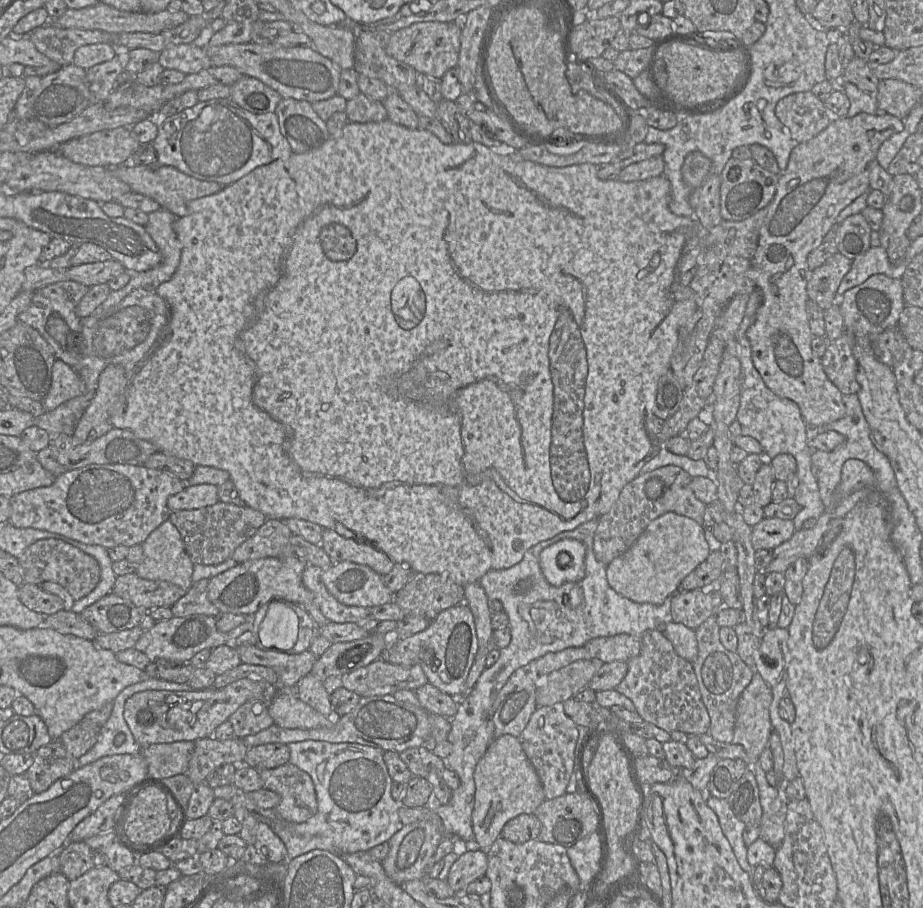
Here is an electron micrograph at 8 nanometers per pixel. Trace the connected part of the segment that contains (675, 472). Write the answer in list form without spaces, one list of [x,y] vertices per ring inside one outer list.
[[[668,465],[642,473],[627,483],[611,509],[598,518],[593,541],[596,559],[607,566],[625,553],[654,519],[668,512],[689,517],[704,526],[706,505],[696,498],[690,485],[691,479],[682,468]]]

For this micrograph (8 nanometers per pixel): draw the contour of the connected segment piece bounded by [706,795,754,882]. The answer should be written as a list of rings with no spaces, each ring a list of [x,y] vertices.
[[[706,795],[706,803],[716,813],[723,834],[728,839],[740,867],[750,874],[752,882],[754,867],[747,860],[747,847],[743,839],[746,825],[735,816],[727,799]]]

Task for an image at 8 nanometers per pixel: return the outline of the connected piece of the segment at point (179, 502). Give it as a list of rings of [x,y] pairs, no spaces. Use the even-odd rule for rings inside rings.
[[[199,484],[184,487],[180,492],[170,496],[167,500],[167,506],[171,512],[175,512],[211,506],[218,501],[218,486]]]

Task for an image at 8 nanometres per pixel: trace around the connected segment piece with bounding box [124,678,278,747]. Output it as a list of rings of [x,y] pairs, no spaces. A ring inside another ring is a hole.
[[[243,678],[221,689],[213,687],[195,691],[146,690],[129,697],[124,719],[139,746],[178,741],[197,741],[212,737],[214,730],[244,703],[264,700],[269,703],[277,687],[264,680]]]

